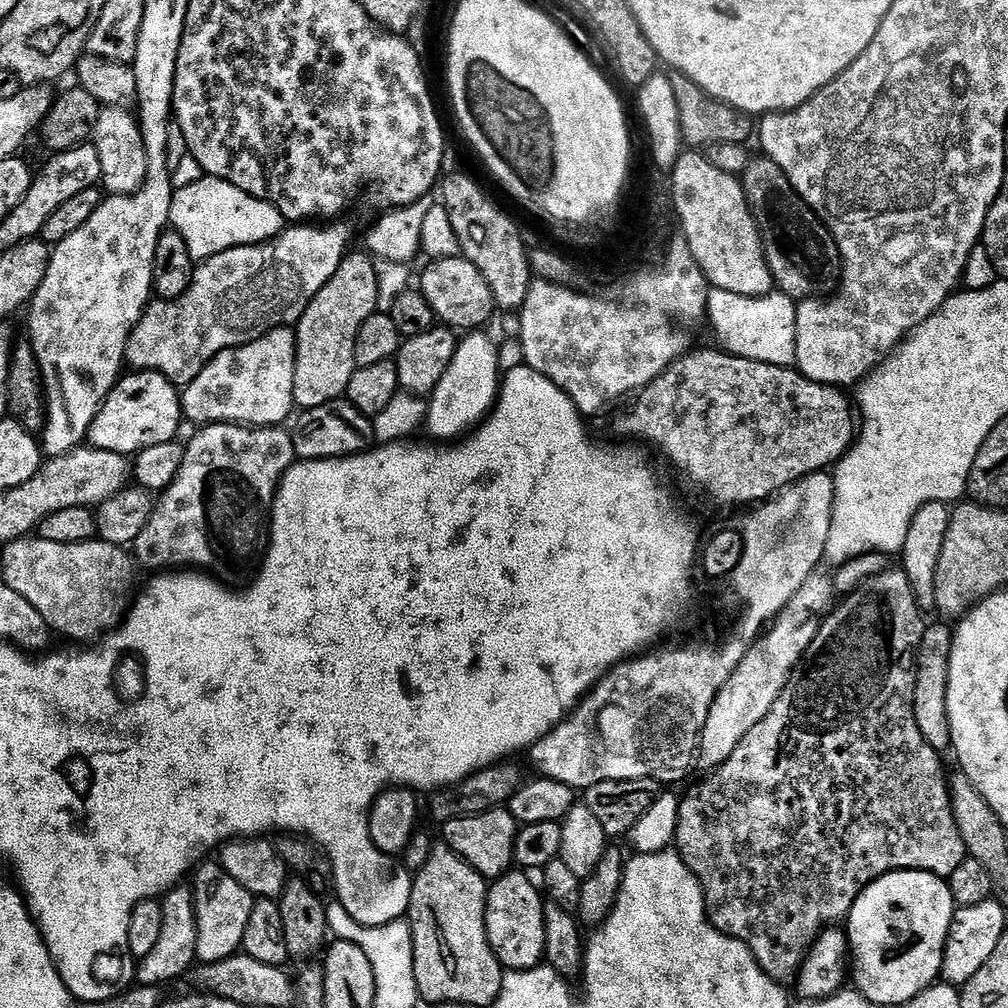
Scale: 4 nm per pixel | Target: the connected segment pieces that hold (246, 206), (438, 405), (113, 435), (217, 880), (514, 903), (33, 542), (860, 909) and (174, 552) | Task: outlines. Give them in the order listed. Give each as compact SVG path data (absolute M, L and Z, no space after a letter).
M200 179L204 180L175 189L170 217L171 227L186 242L193 261L203 262L247 244L267 244L284 231L286 221L276 205L254 198L225 180Z
M476 330L457 343L454 362L450 362L450 370L446 370L442 382L438 382L430 397L426 432L444 440L440 442L452 442L455 441L452 440L455 436L460 436L463 432L471 433L471 428L477 423L476 428L493 411L501 394L502 361L498 344L484 334L483 331Z
M136 370L131 374L125 375L116 385L96 416L90 433L91 447L131 457L132 452L143 453L150 446L165 444L179 437L182 396L177 385L161 372Z
M219 866L213 868L199 869L200 888L202 895L199 897L199 916L200 922L200 942L197 957L204 964L213 964L219 960L225 960L231 956L237 955L243 949L246 930L250 926L250 918L257 902L257 897L253 896L242 882L236 882L230 878Z
M513 870L501 876L488 889L488 914L486 924L488 926L488 937L494 950L494 954L500 959L505 969L514 971L530 971L543 965L548 950L548 939L546 938L546 914L544 913L545 897L540 897L538 889L532 885L532 880L527 871Z
M25 538L7 544L2 550L4 556L3 583L9 584L38 614L42 614L53 633L61 632L72 640L96 640L103 632L108 632L124 616L128 608L128 595L132 592L132 583L136 580L137 561L127 547L107 544L101 538L63 544L39 538Z
M887 872L885 876L879 876L856 899L846 921L846 935L850 945L850 976L851 979L852 976L856 979L855 991L878 1006L903 1006L931 988L941 979L944 970L948 936L952 932L957 907L947 879L929 872Z
M243 424L201 427L192 445L187 445L179 476L163 493L151 523L136 540L135 559L143 567L145 564L156 572L163 568L188 568L184 570L215 574L232 586L236 586L239 580L251 581L265 567L272 543L274 509L280 485L289 468L298 460L291 435L284 430L280 426L254 428Z

